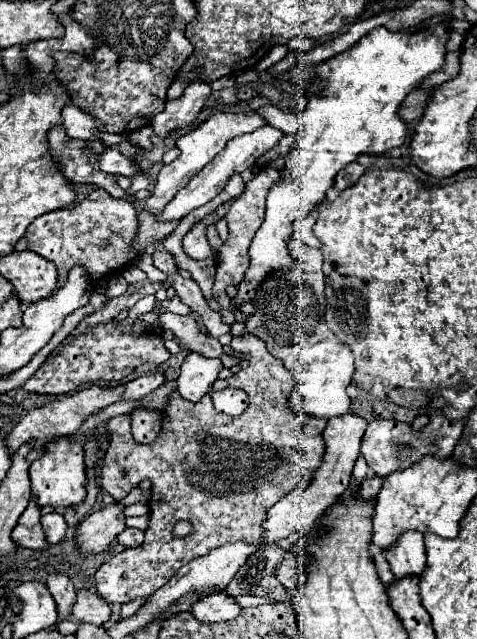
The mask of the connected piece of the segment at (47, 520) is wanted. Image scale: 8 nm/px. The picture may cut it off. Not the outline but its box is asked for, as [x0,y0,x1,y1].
[41,512,67,544]

